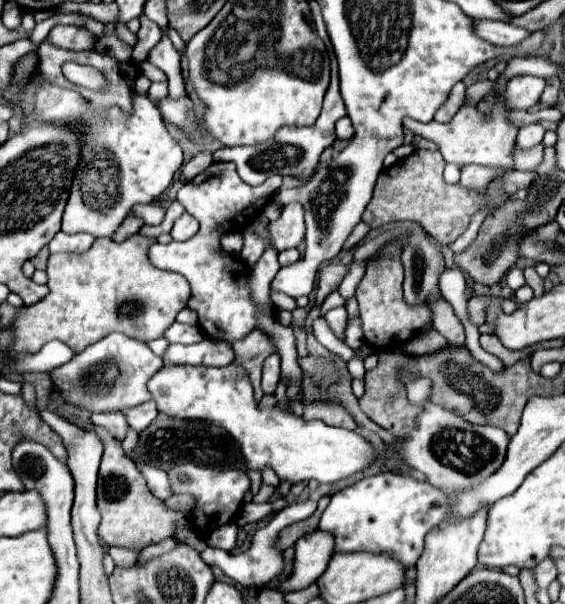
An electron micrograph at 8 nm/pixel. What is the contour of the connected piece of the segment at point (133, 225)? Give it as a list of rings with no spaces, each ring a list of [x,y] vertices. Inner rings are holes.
[[[128,215],[116,231],[115,235],[113,235],[112,239],[115,242],[120,243],[121,241],[127,239],[127,237],[138,233],[140,228],[141,219],[134,215]]]

